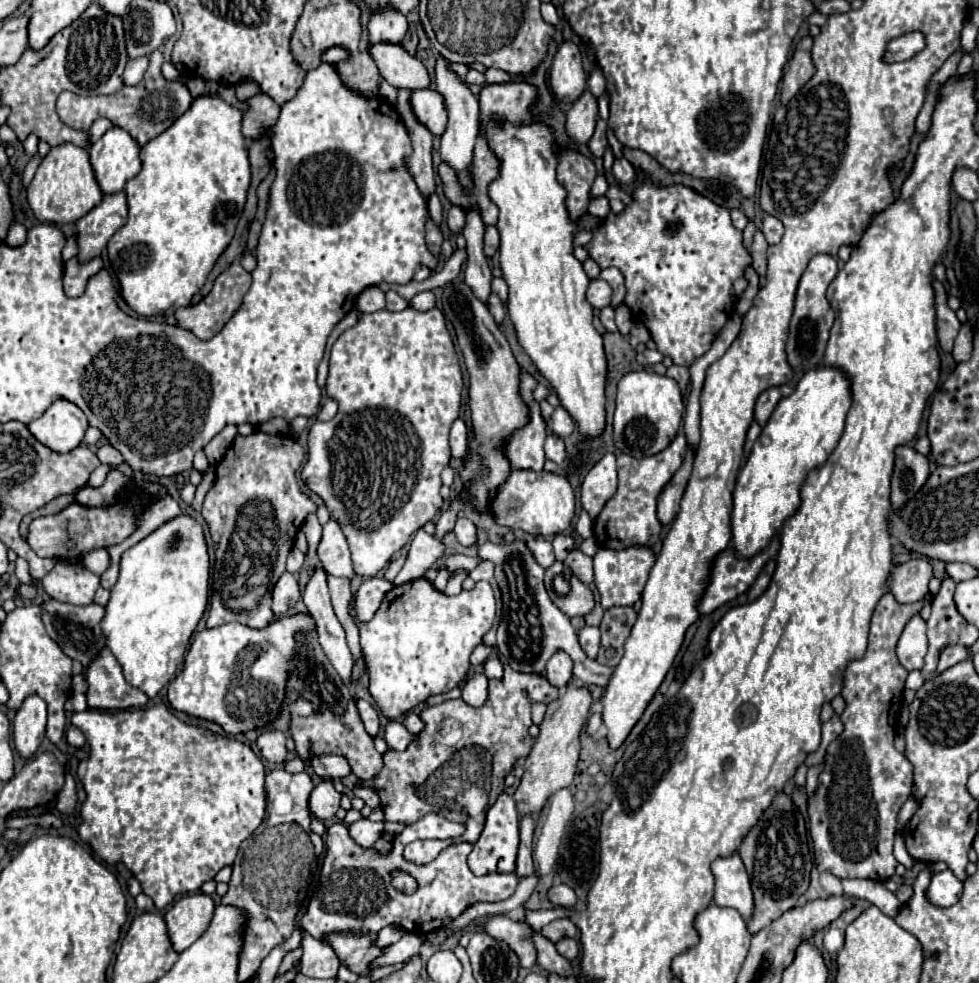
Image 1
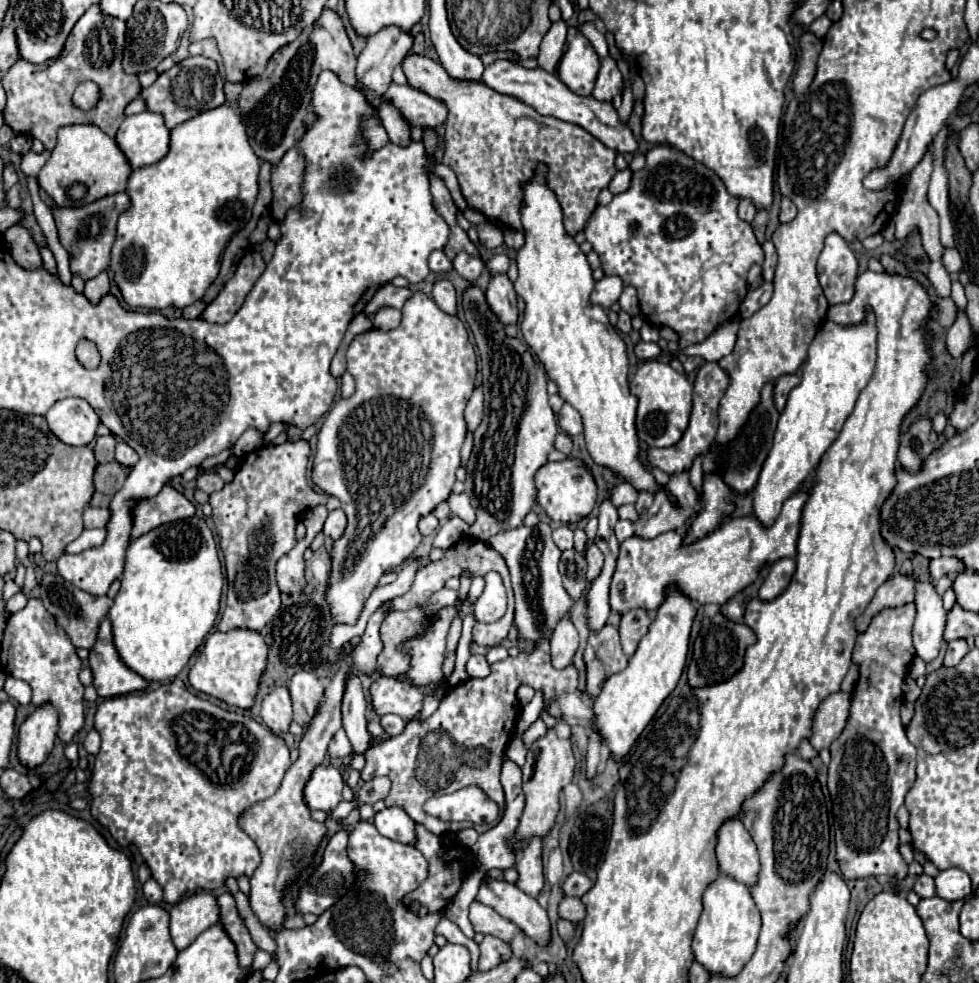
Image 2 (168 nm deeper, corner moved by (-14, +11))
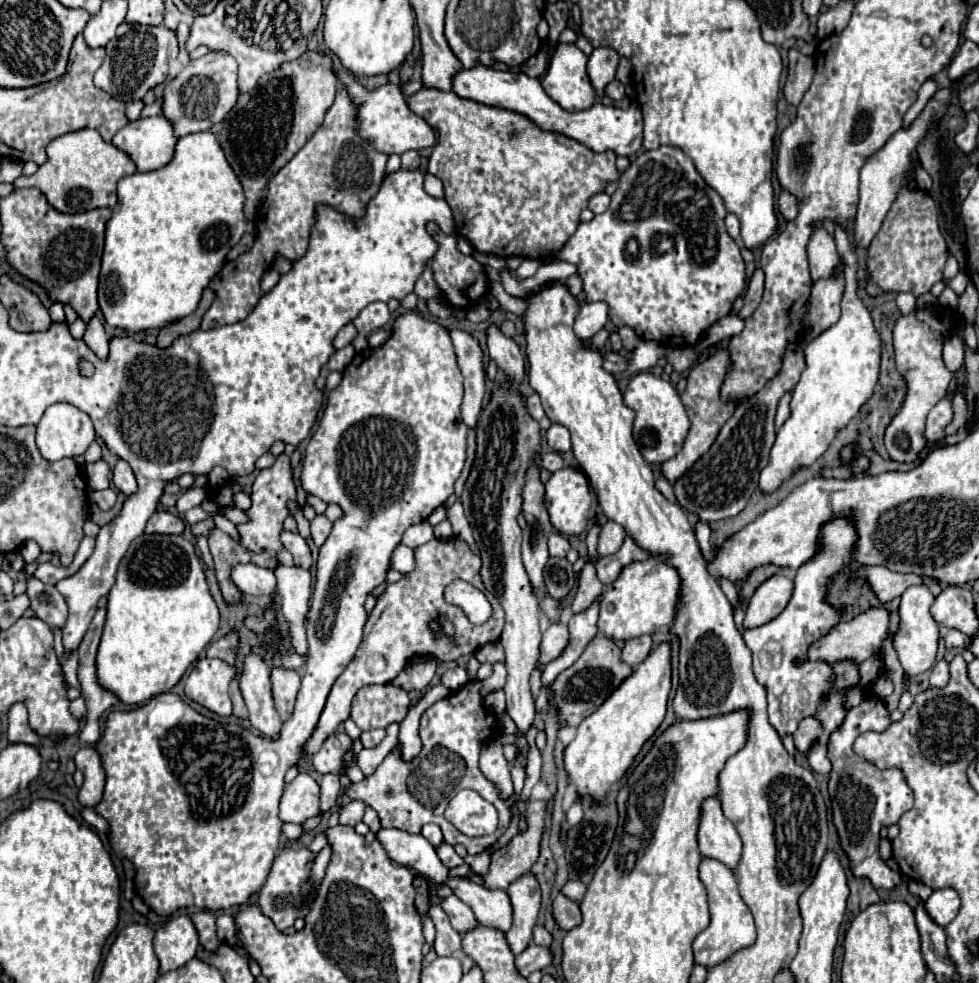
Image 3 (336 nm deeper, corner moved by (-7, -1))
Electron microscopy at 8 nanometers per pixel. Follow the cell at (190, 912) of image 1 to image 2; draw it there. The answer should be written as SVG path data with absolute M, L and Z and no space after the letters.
M198 892L186 900L180 900L170 910L170 934L174 946L184 950L198 934L220 920L220 906L210 892Z

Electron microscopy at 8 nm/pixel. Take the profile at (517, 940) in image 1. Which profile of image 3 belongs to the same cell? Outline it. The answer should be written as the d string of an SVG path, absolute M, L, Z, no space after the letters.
M453 894L447 896L447 898L443 898L439 906L447 912L447 916L451 918L451 926L459 934L465 934L467 930L473 930L479 924L477 918L475 918L475 914L473 914L473 910L469 910L469 906L465 906L465 902L461 902Z

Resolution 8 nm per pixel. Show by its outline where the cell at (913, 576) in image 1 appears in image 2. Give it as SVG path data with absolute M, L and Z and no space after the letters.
M896 574L894 578L886 580L878 590L874 600L870 602L870 606L864 610L864 614L856 620L856 628L858 632L866 630L866 626L870 624L872 616L876 612L880 612L882 608L892 608L892 606L904 606L908 602L914 602L914 594L916 594L916 578L914 576L906 576L906 574Z

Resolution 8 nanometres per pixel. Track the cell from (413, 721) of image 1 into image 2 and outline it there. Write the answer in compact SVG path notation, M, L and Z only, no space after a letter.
M380 676L372 684L370 694L372 694L374 710L380 716L392 712L404 718L406 722L410 722L422 710L422 700L424 700L422 692L406 680L394 680L388 676Z

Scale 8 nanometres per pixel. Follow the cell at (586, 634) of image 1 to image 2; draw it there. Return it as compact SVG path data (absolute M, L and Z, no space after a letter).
M604 624L600 630L590 632L588 646L584 652L586 660L586 690L590 696L598 696L602 684L612 674L626 668L628 658L622 654L618 628Z

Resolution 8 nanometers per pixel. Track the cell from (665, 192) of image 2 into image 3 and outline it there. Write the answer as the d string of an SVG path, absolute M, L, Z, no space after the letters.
M661 146L657 150L645 150L641 156L637 156L631 162L631 166L625 172L621 172L619 186L611 194L609 208L603 214L595 216L591 222L579 224L575 234L565 242L565 246L557 252L557 256L553 260L557 260L557 262L571 262L571 264L577 266L577 274L583 280L585 302L597 302L597 300L607 302L609 318L611 318L611 322L617 328L631 326L637 332L637 336L643 338L643 340L667 342L671 346L695 346L711 324L715 324L719 318L729 314L733 300L741 294L741 290L745 286L745 262L741 258L739 246L733 242L733 238L725 230L725 222L723 222L725 214L727 214L727 210L725 210L723 200L719 198L719 194L705 184L705 180L701 178L701 174L693 166L693 160L687 158L679 148L675 148L675 146Z

